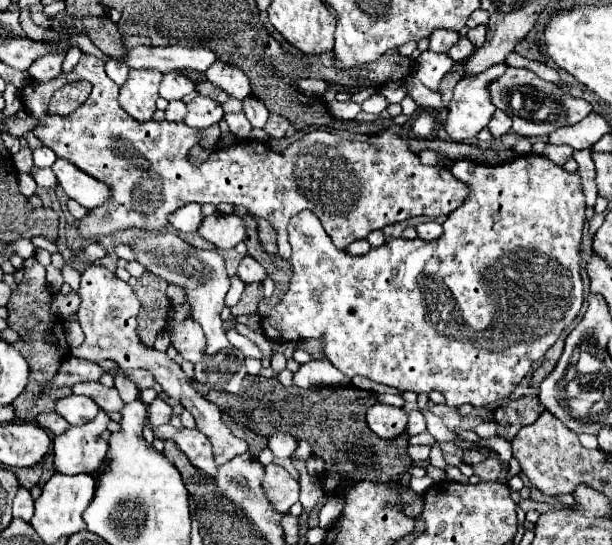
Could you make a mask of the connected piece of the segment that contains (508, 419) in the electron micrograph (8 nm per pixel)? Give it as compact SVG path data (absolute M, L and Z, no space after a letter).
M523 396L519 400L509 400L505 406L495 410L495 422L501 426L497 428L497 436L511 440L519 428L533 424L543 412L535 396Z

